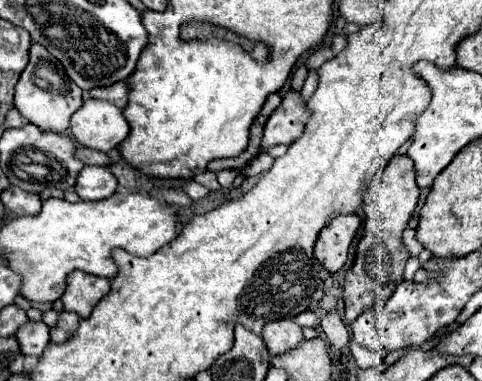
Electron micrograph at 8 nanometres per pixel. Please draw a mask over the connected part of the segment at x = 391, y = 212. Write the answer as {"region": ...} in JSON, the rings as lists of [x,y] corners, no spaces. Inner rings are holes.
{"region":[[[394,156],[384,172],[372,180],[368,192],[364,194],[364,236],[360,240],[360,250],[356,252],[354,266],[346,272],[344,280],[344,304],[346,304],[346,322],[354,322],[364,310],[372,308],[376,302],[388,300],[396,284],[404,280],[404,264],[410,258],[402,244],[402,232],[408,226],[408,220],[414,216],[420,190],[414,182],[414,168],[408,156]]]}

